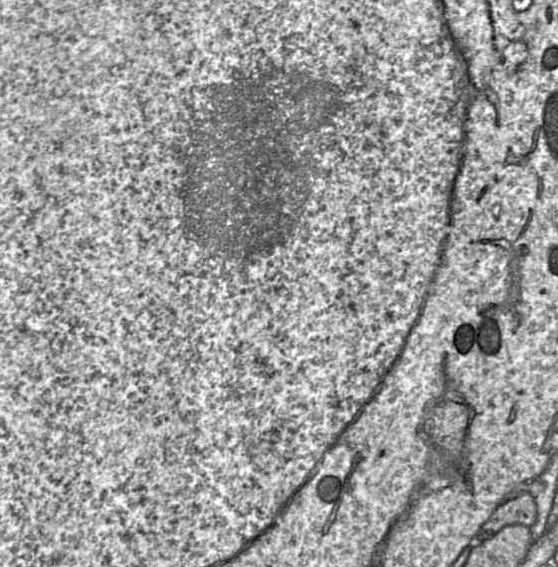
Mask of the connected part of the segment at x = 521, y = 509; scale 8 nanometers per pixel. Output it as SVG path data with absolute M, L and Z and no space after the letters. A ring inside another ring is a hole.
M523 493L513 499L504 501L482 525L481 539L495 535L505 526L521 524L532 526L537 518L535 498L530 493Z

